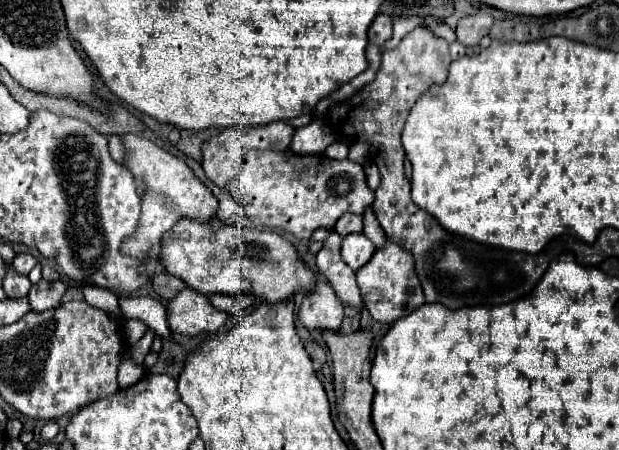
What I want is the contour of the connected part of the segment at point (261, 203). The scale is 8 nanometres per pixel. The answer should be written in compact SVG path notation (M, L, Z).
M247 152L239 178L227 186L233 200L247 212L249 220L267 230L285 230L297 238L309 240L317 228L333 228L335 222L351 212L363 214L375 200L369 190L361 164L331 160L327 156L285 156L267 152Z

